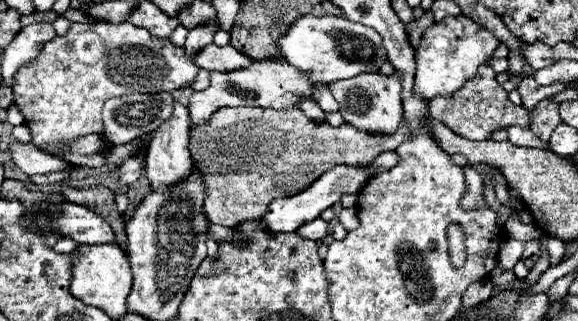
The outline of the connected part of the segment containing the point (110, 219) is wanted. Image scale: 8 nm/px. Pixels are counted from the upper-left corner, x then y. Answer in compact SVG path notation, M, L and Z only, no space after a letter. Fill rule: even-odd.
M64 185L62 193L64 193L66 201L84 205L84 207L96 211L98 215L102 215L106 219L106 223L116 231L118 245L126 251L128 243L126 243L124 219L122 219L122 215L116 209L116 203L114 203L116 195L106 185L94 185L94 187L88 187L88 189L74 189L74 187Z

